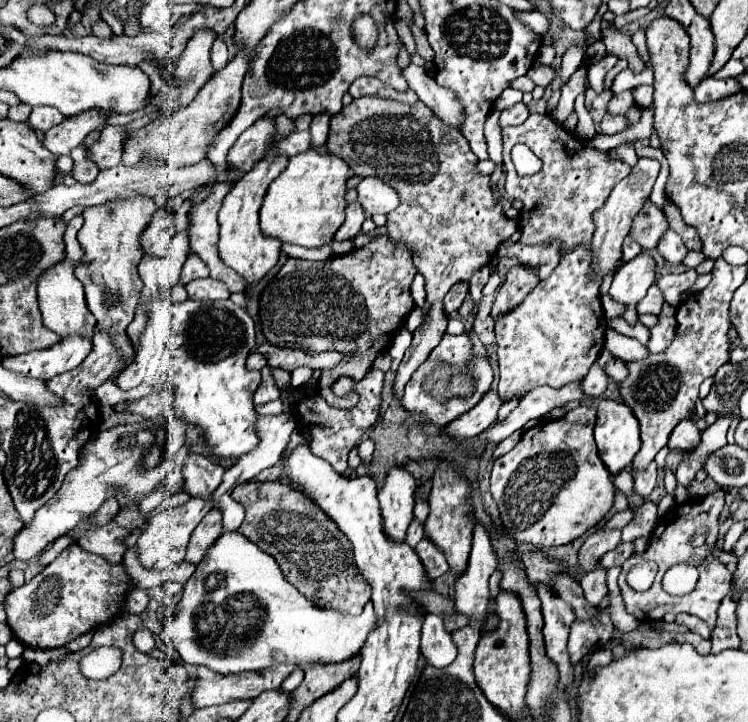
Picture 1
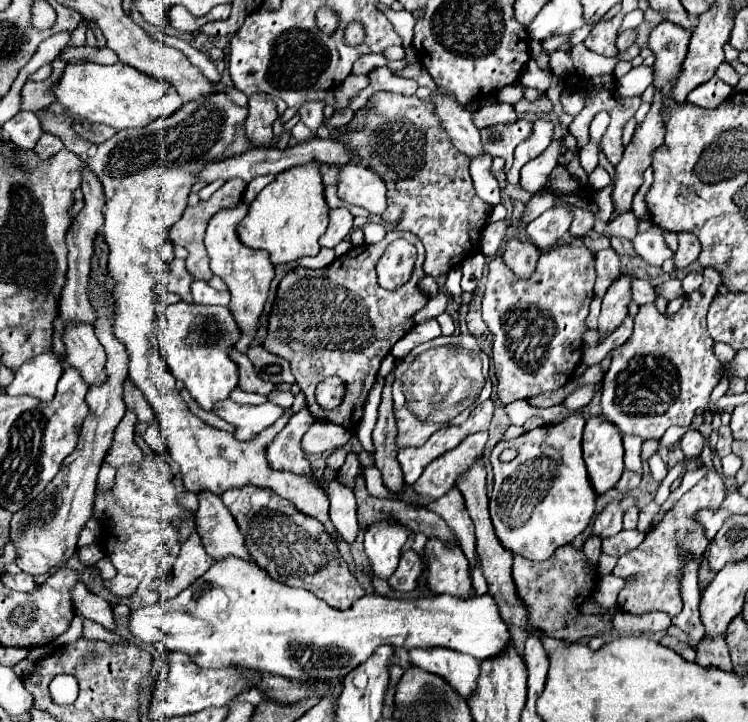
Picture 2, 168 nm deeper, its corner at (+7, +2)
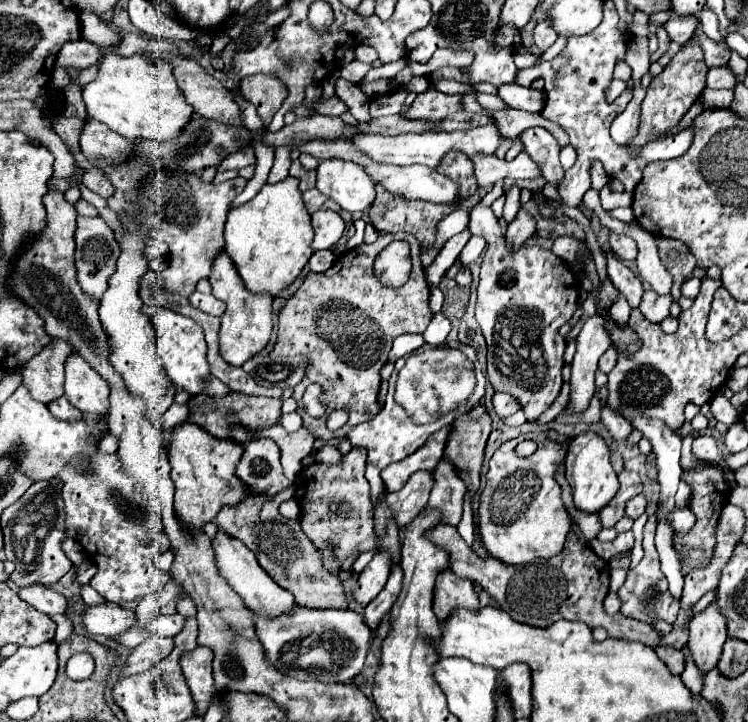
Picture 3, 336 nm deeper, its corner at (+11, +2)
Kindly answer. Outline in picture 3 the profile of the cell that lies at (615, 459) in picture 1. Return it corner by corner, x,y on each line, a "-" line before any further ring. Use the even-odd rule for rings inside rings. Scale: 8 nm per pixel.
584,432
570,442
564,466
566,466
566,480
572,488
574,508
578,508
580,512
598,514
618,490
618,478
610,464
610,446
594,432

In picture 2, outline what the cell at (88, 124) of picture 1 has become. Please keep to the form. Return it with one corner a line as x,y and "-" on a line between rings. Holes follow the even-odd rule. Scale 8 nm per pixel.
42,132
42,136
40,136
40,140
38,140
34,150
40,154
40,158
48,158
48,156
56,154
60,148
62,148
60,138
56,138
54,134

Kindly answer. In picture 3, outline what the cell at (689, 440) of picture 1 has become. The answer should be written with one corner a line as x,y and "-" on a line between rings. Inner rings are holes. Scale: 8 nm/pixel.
704,434
704,436
696,436
694,446
692,446
692,452
694,452
694,456
700,458
700,460
714,462
714,464
718,464
720,468
730,470
728,464
726,464
726,458
720,454
718,444
716,444
716,440
714,440
712,436
706,436
706,434

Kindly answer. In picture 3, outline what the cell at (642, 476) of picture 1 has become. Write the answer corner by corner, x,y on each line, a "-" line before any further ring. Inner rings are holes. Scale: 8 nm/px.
606,402
602,404
602,424
610,430
612,438
614,438
616,442
620,442
620,444
624,444
626,438
628,438
628,434
632,432
630,422
628,422
620,412
614,412
612,408
608,408

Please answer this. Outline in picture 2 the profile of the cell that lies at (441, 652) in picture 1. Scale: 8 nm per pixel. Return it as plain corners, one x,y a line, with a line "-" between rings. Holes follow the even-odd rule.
408,650
410,662
426,672
440,674
446,678
452,688
464,696
470,698
470,694
476,688
476,678
480,672
480,662
468,654
460,654
456,650

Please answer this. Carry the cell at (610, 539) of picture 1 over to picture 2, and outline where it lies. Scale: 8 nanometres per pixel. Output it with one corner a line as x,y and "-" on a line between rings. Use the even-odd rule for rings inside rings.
612,502
596,516
592,536
608,538
612,534
618,534
620,530
622,530
622,508
618,506
618,502

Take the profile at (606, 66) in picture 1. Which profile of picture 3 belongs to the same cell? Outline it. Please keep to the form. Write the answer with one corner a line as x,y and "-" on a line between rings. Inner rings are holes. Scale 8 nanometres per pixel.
516,46
514,48
514,64
516,68
528,68
528,66
534,66
536,64
536,56
530,54
524,46

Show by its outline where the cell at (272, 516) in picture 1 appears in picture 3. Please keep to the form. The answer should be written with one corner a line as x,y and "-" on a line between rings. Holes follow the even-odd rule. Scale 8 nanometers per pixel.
282,494
276,498
256,498
248,496
236,506
220,510
216,516
216,526
220,532
238,538
244,542
258,558
258,564
286,590
290,590
296,598
296,604
304,608
348,608
348,600
338,576
328,574
322,566
322,556
302,532
298,518
286,520
278,514
278,502
282,502

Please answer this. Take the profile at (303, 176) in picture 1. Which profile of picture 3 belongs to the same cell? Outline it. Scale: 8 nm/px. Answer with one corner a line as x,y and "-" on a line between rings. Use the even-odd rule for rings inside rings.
288,176
284,182
264,184
262,190
252,200
248,200
246,204
228,212
226,230
224,230
224,238
226,238
224,252
230,256
236,272
240,274
240,278
244,280
244,286
250,292
270,294
272,298
276,298
300,276
302,268
308,264
308,260
312,256
312,248
310,248
312,236
314,236
314,230
310,224
310,214
306,212
306,206
302,202
302,194
298,190
298,180

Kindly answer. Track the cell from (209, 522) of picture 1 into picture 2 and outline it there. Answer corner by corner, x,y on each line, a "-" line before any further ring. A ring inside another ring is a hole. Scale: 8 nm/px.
198,532
190,534
188,540
182,544
180,556
174,564
172,580
166,584
164,590
160,590
162,600
170,600
184,588
188,588
200,574
204,574
210,568
210,564
212,562
208,558
208,552
204,550
200,534

